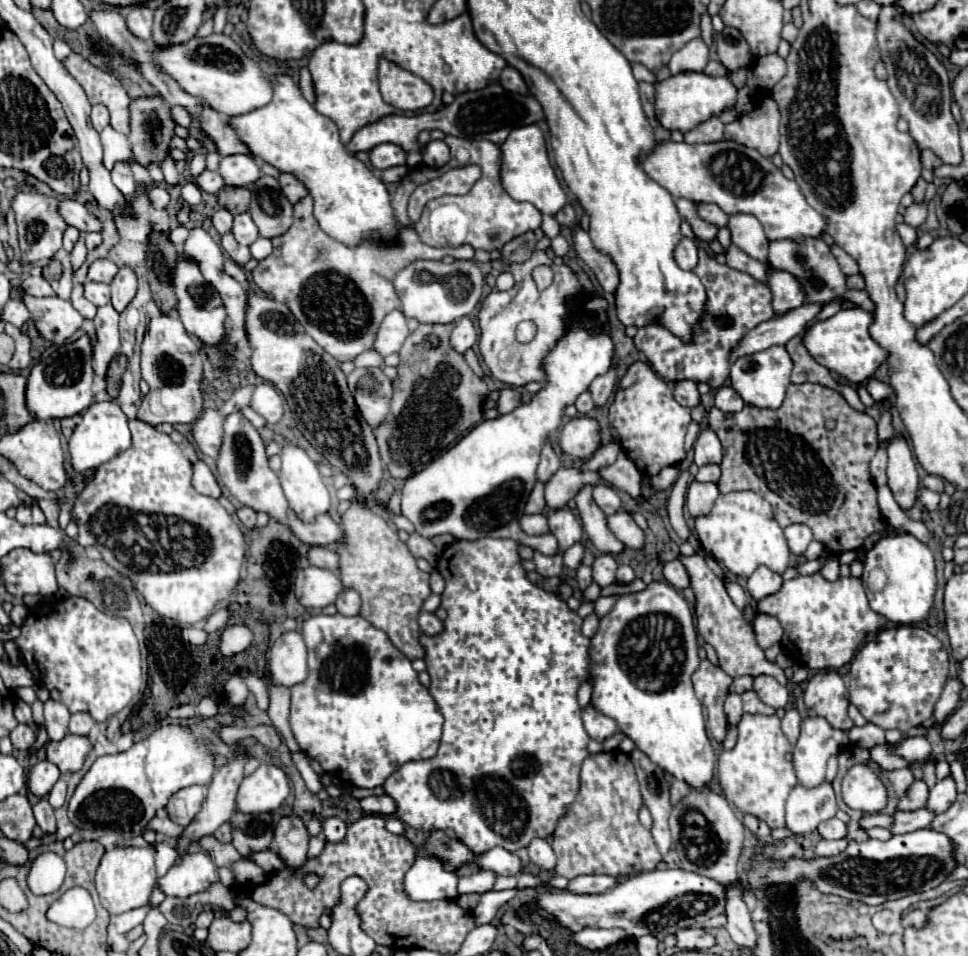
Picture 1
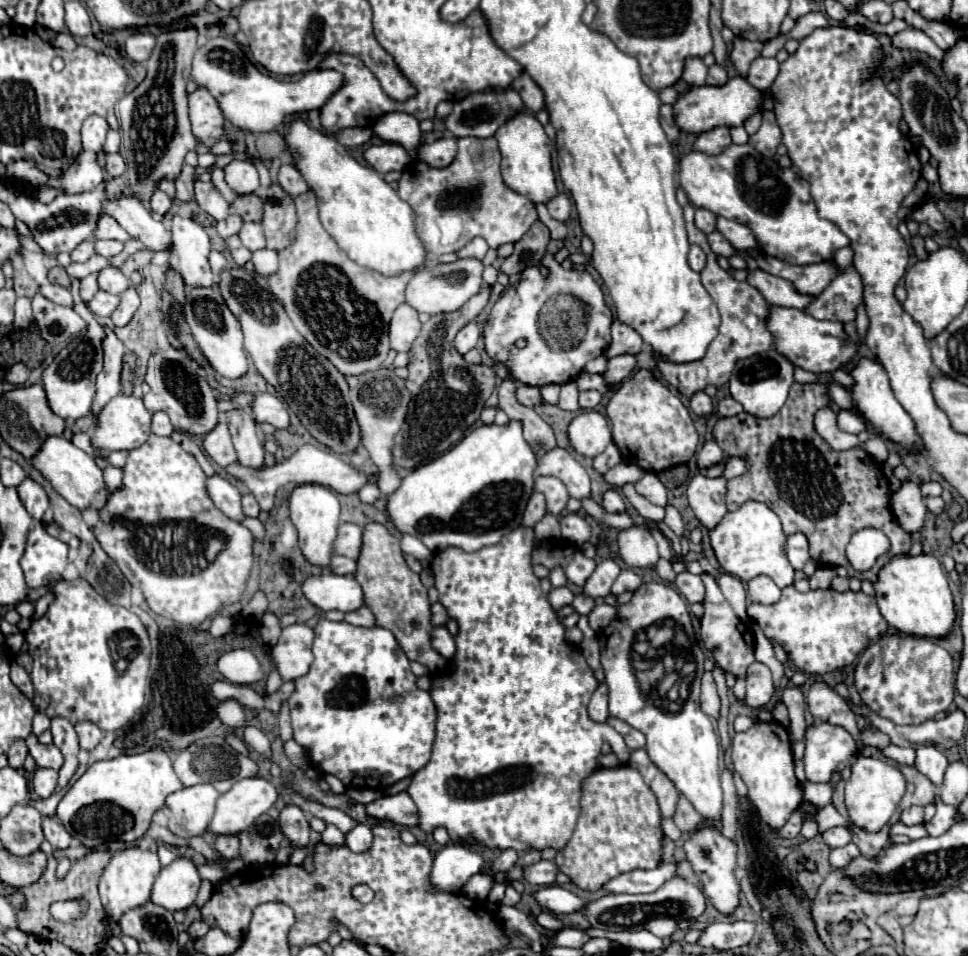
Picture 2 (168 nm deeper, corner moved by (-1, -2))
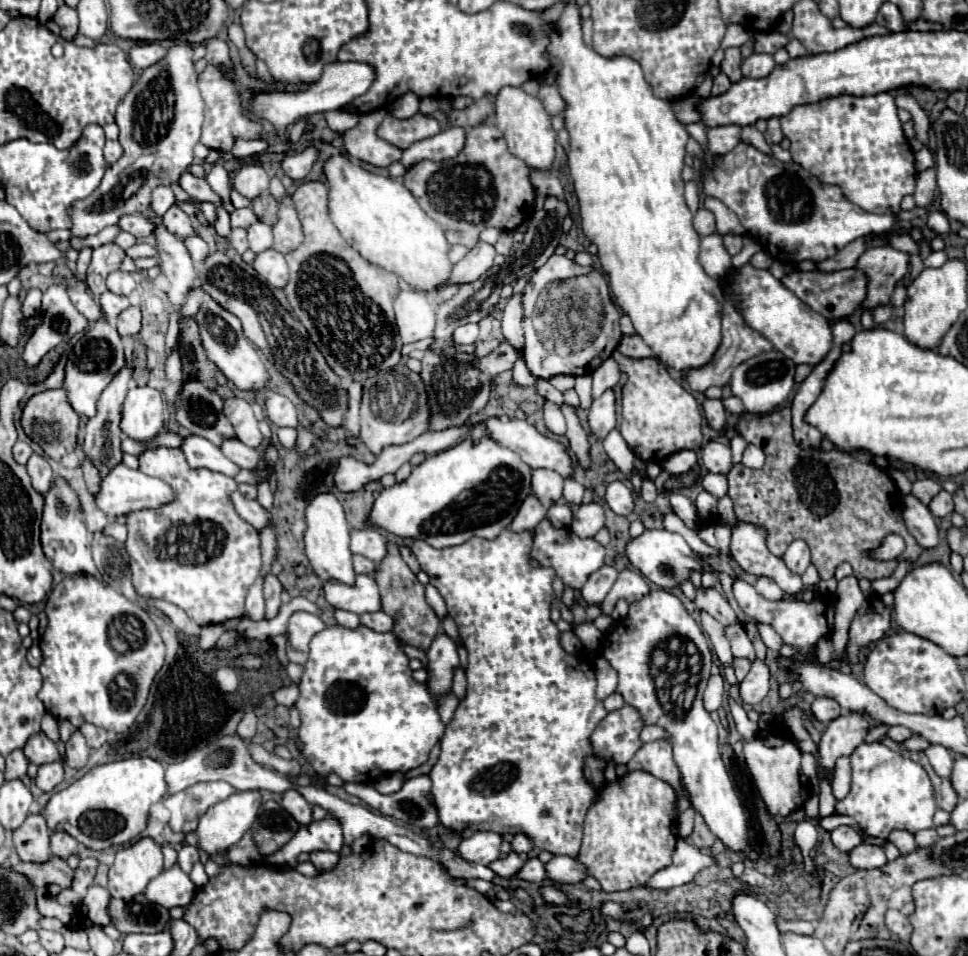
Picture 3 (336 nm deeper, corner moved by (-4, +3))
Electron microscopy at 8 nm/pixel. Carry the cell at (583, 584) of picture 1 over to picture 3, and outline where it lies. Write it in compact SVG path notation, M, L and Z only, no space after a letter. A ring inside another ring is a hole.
M547 518L539 522L539 526L533 532L533 548L531 556L541 564L549 566L557 572L557 576L565 582L565 586L573 590L581 590L587 578L597 572L605 562L605 548L595 538L579 538L569 528L557 528Z

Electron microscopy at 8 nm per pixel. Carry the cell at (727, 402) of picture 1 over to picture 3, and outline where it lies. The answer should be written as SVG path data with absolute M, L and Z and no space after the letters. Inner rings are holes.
M729 396L729 398L723 398L723 406L725 406L725 410L727 412L731 412L731 414L743 414L745 412L745 406L743 406L743 402L739 400L739 398L735 398L735 396Z

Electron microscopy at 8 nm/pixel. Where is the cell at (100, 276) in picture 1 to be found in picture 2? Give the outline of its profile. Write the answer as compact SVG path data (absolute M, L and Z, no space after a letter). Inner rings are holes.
M104 267L98 273L98 285L104 291L110 291L114 295L120 295L130 285L130 281L116 267Z

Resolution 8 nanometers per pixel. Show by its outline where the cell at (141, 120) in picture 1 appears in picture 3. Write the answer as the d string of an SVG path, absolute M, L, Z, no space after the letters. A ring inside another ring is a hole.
M177 42L163 60L143 70L129 94L119 102L115 122L119 126L119 142L123 156L107 168L101 186L71 210L73 236L97 234L105 226L117 224L125 214L147 212L151 192L157 186L171 186L193 162L193 148L201 136L203 98L197 88L193 68L193 48Z

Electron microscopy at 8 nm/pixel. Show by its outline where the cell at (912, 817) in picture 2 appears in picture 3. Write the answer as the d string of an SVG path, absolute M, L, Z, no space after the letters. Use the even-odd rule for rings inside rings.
M871 742L861 744L851 754L851 770L851 792L845 800L837 802L837 814L847 814L855 818L867 834L879 838L887 838L893 830L907 830L915 834L925 828L935 828L933 814L937 810L937 802L931 780L927 778L923 766L889 750L881 742Z

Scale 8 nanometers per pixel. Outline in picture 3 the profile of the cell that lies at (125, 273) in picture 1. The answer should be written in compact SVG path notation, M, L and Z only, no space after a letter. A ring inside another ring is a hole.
M131 306L131 308L123 310L123 314L119 314L117 332L121 336L129 336L129 338L135 338L141 332L141 310L137 306Z

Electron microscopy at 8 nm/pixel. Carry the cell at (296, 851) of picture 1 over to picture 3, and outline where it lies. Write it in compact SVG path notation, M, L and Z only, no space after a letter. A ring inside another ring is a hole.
M287 790L283 794L281 806L299 822L299 824L307 824L311 822L311 804L297 792L297 790Z

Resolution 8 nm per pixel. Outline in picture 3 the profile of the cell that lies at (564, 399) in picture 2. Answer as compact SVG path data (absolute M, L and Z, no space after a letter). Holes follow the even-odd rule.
M559 374L559 376L551 378L549 382L551 382L557 390L561 390L561 392L567 392L567 390L571 390L571 388L575 386L575 378L573 378L573 376L567 376L567 374Z

